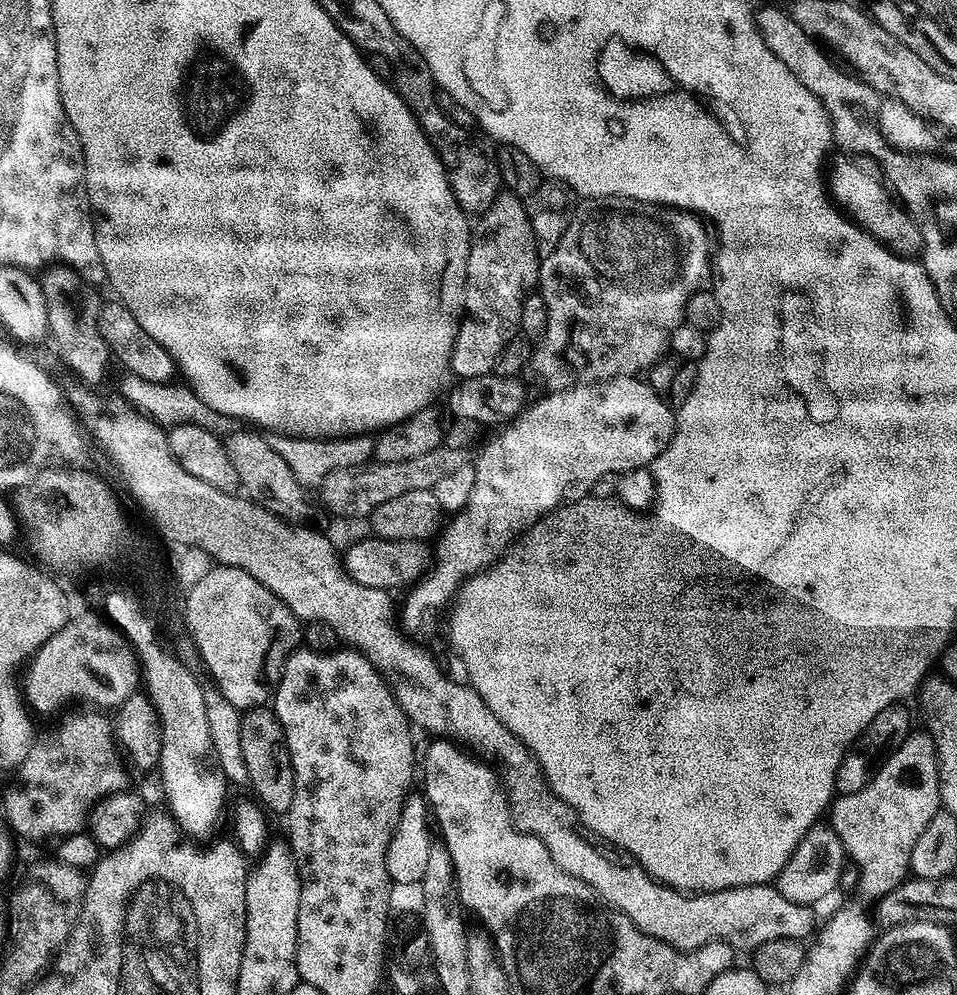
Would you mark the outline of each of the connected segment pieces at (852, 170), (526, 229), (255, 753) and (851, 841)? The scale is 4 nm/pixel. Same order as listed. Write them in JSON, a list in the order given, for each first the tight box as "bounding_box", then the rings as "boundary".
[{"bounding_box":[826,159,918,252],"boundary":[[[844,159],[848,160],[838,161],[833,166],[832,173],[830,168],[826,176],[826,184],[830,189],[833,201],[876,240],[879,237],[883,237],[893,247],[900,248],[903,252],[910,252],[913,248],[916,248],[918,241],[916,228],[913,228],[914,224],[911,221],[911,216],[901,207],[899,201],[879,179],[876,181],[866,169],[859,168],[852,161],[855,159]]]},{"bounding_box":[450,190,540,380],"boundary":[[[507,190],[497,191],[492,205],[485,212],[479,213],[476,229],[468,240],[468,257],[466,258],[466,286],[464,287],[464,310],[460,329],[452,347],[450,372],[456,378],[472,380],[475,376],[489,375],[497,367],[497,360],[513,339],[512,331],[520,328],[522,306],[528,287],[535,285],[540,278],[540,261],[536,251],[536,235],[530,226],[530,218],[524,209],[524,200]]]},{"bounding_box":[240,710,292,813],"boundary":[[[248,710],[240,721],[240,750],[247,770],[247,785],[254,792],[259,802],[272,812],[287,813],[292,801],[292,765],[288,763],[288,750],[282,739],[276,717],[268,710]]]},{"bounding_box":[830,731,941,898],"boundary":[[[913,731],[888,753],[886,759],[873,771],[872,778],[862,790],[837,795],[830,805],[830,826],[838,834],[845,853],[860,863],[864,871],[864,892],[871,898],[885,896],[909,875],[912,867],[914,842],[926,830],[936,813],[941,811],[940,770],[936,767],[936,744],[927,731]]]}]

